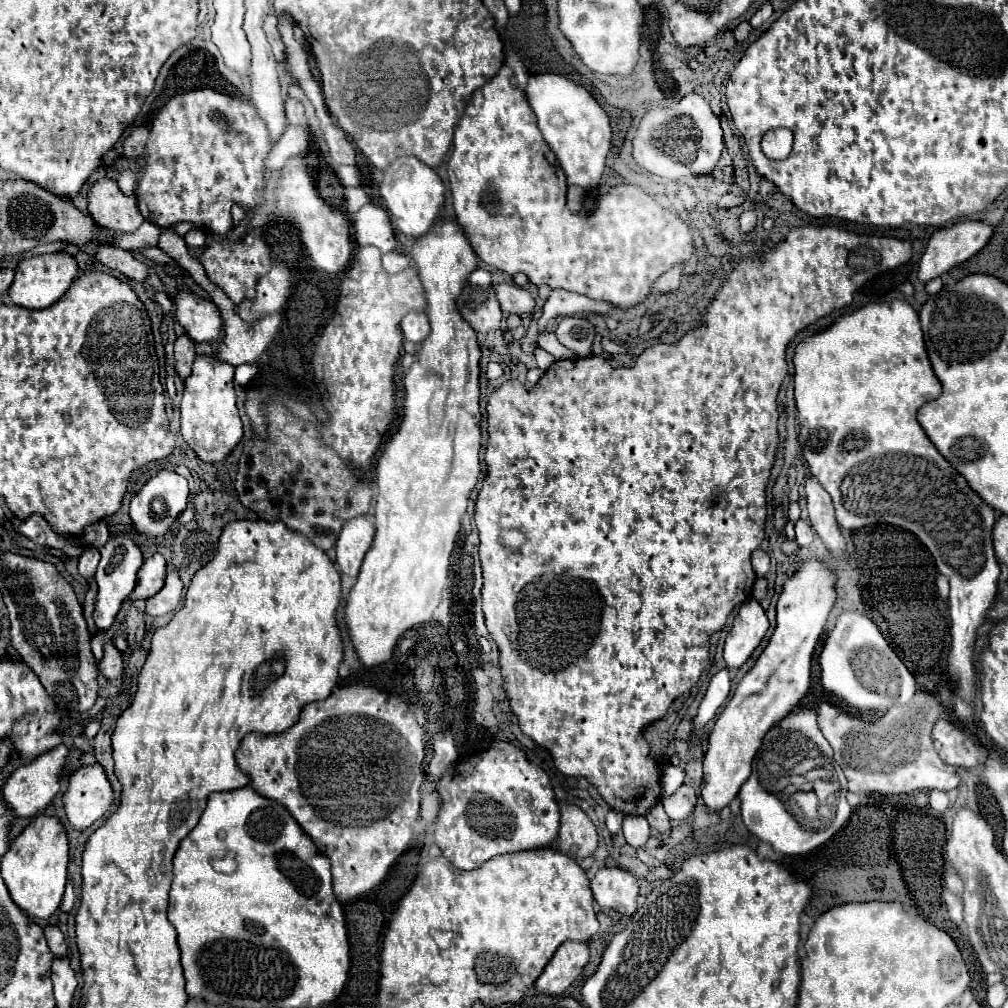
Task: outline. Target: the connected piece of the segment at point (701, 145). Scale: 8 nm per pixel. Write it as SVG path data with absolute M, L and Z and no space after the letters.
M687 94L681 98L681 102L677 102L671 108L651 108L641 124L639 130L635 134L633 140L633 158L635 162L647 170L653 172L657 176L669 178L669 180L677 180L683 176L693 176L693 174L711 174L713 166L717 164L719 156L723 150L723 130L719 126L719 116L713 114L713 110L709 108L709 104L703 100L703 96L699 94Z

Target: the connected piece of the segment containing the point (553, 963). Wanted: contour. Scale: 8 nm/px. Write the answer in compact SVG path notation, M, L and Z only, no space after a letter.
M565 942L549 960L543 974L535 982L539 994L561 996L581 974L589 960L589 948L583 942Z

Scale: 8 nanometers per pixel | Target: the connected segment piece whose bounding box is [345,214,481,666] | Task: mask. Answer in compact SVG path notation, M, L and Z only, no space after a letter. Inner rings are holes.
M441 214L427 234L413 240L411 258L417 264L417 274L425 288L427 308L425 314L431 324L429 336L417 346L415 362L407 370L405 384L405 414L397 432L387 440L377 460L377 506L375 506L375 540L365 554L357 584L349 592L345 620L353 640L353 646L365 666L377 666L391 658L397 638L411 626L429 622L433 610L441 600L441 592L447 584L451 554L461 530L461 520L467 512L469 494L477 486L481 466L481 410L479 410L479 362L481 348L475 330L469 322L463 322L457 310L457 296L467 284L473 270L479 268L479 258L465 238L465 230L457 226L457 220ZM421 534L427 534L425 546Z

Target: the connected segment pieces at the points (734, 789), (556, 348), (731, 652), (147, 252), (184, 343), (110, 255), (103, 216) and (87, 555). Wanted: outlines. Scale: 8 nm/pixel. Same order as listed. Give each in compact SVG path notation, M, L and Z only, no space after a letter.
M815 560L805 562L795 576L785 582L777 600L777 628L755 666L743 676L735 694L725 704L707 740L701 796L709 810L721 810L737 796L741 784L751 774L753 756L757 754L763 736L777 722L789 716L789 712L793 712L799 700L807 694L811 656L835 602L833 584L833 574Z
M545 332L545 334L539 335L535 344L543 350L547 350L549 354L553 354L557 360L559 358L575 358L569 350L565 350L565 346L561 346L557 342L557 336L553 332Z
M753 598L741 604L739 616L733 622L733 628L725 640L725 664L729 668L739 668L759 646L761 638L769 630L769 620L761 604Z
M151 246L151 248L141 248L139 250L143 256L147 256L147 258L151 258L153 262L159 262L159 264L167 264L171 258L161 250L161 248L157 248L157 246Z
M181 334L175 340L175 370L187 378L191 374L191 364L195 360L195 342L189 338L189 334Z
M99 246L97 260L109 268L121 272L123 276L137 280L137 282L145 282L149 278L149 266L143 260L137 260L131 252L123 250L123 248Z
M111 178L97 180L93 184L93 188L89 190L89 212L97 224L101 224L105 228L121 230L121 232L133 232L145 222L145 218L141 218L141 212L137 208L137 198L123 194L121 188L117 186L117 182Z
M93 546L83 548L83 554L79 556L79 574L85 580L93 580L95 570L97 570L97 562L99 562L99 550Z

